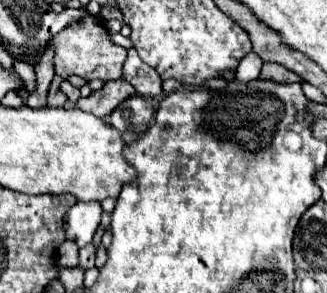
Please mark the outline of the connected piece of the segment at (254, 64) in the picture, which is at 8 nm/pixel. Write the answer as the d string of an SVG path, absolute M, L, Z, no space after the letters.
M254 51L248 53L248 55L240 61L240 65L238 65L238 69L236 69L236 77L234 77L235 81L240 83L250 83L252 79L256 79L256 77L260 75L262 63L264 63L264 61L260 61L258 55L256 55Z

